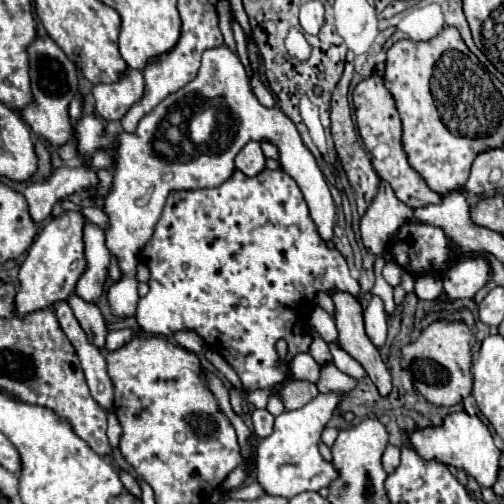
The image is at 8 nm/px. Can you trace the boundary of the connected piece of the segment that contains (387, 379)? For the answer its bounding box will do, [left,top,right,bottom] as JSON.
[331,292,391,396]

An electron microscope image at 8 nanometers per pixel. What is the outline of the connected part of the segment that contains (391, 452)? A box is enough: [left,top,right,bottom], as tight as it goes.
[381,444,399,474]

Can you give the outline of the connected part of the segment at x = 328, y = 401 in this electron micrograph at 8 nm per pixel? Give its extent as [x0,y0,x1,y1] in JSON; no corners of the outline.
[255,392,345,496]

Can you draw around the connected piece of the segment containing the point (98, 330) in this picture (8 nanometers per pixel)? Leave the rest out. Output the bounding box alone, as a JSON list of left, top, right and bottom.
[67,294,107,352]

